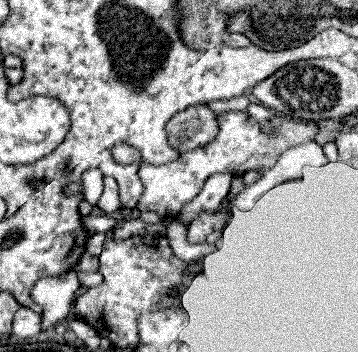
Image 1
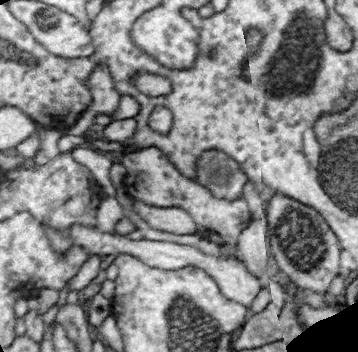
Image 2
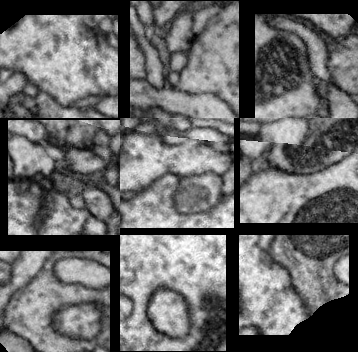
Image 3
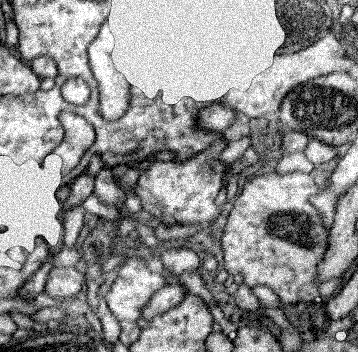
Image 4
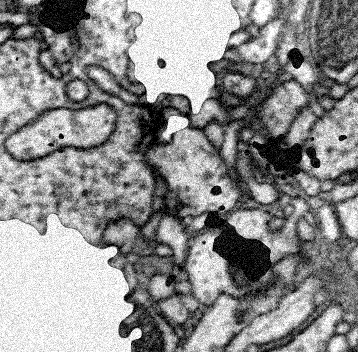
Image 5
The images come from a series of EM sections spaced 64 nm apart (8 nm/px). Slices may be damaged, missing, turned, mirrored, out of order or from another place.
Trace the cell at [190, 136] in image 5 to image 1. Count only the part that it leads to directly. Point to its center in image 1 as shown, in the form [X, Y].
[241, 147]

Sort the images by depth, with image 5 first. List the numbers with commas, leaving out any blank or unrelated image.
5, 4, 3, 2, 1

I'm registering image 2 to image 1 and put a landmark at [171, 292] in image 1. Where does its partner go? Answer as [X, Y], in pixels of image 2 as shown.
[60, 229]

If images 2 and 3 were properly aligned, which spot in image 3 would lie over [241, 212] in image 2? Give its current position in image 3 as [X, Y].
[225, 168]

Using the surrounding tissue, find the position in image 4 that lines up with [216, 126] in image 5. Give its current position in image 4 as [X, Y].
[136, 222]

